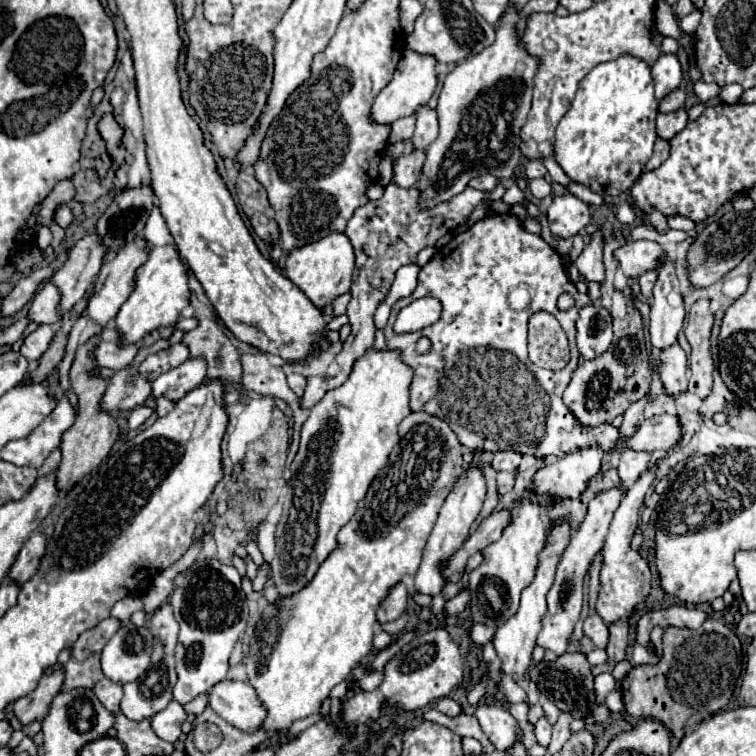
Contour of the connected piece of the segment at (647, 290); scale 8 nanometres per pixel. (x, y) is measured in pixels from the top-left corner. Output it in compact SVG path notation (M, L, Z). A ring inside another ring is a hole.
M650 270L650 272L646 272L646 274L642 274L638 280L640 280L640 292L646 296L646 298L650 298L652 296L652 288L654 288L654 284L656 284L656 276L658 276L658 272L656 270Z

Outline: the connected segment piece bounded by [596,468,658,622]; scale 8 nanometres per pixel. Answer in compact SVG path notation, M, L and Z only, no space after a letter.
M648 468L626 492L624 500L620 502L614 520L610 524L610 534L606 538L604 544L604 566L602 566L602 590L596 602L596 612L604 618L604 622L614 622L618 618L630 616L634 606L644 602L644 598L650 592L650 568L646 564L644 558L640 558L640 554L636 550L630 548L630 538L638 528L638 520L640 520L640 508L644 506L644 496L650 490L652 482L656 480L656 470L658 468Z

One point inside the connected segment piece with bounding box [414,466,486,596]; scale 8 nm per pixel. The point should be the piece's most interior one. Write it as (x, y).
(462, 506)

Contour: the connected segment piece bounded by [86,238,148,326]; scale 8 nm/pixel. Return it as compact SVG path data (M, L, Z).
M134 238L124 248L120 248L120 252L112 260L108 260L108 262L104 260L102 270L94 284L94 294L92 294L92 298L88 302L88 310L86 310L86 314L90 314L92 320L96 320L100 326L106 326L112 318L116 318L120 304L124 304L124 300L128 300L128 292L132 292L132 280L136 280L136 268L140 268L140 264L144 264L144 260L148 260L148 244L144 238Z

